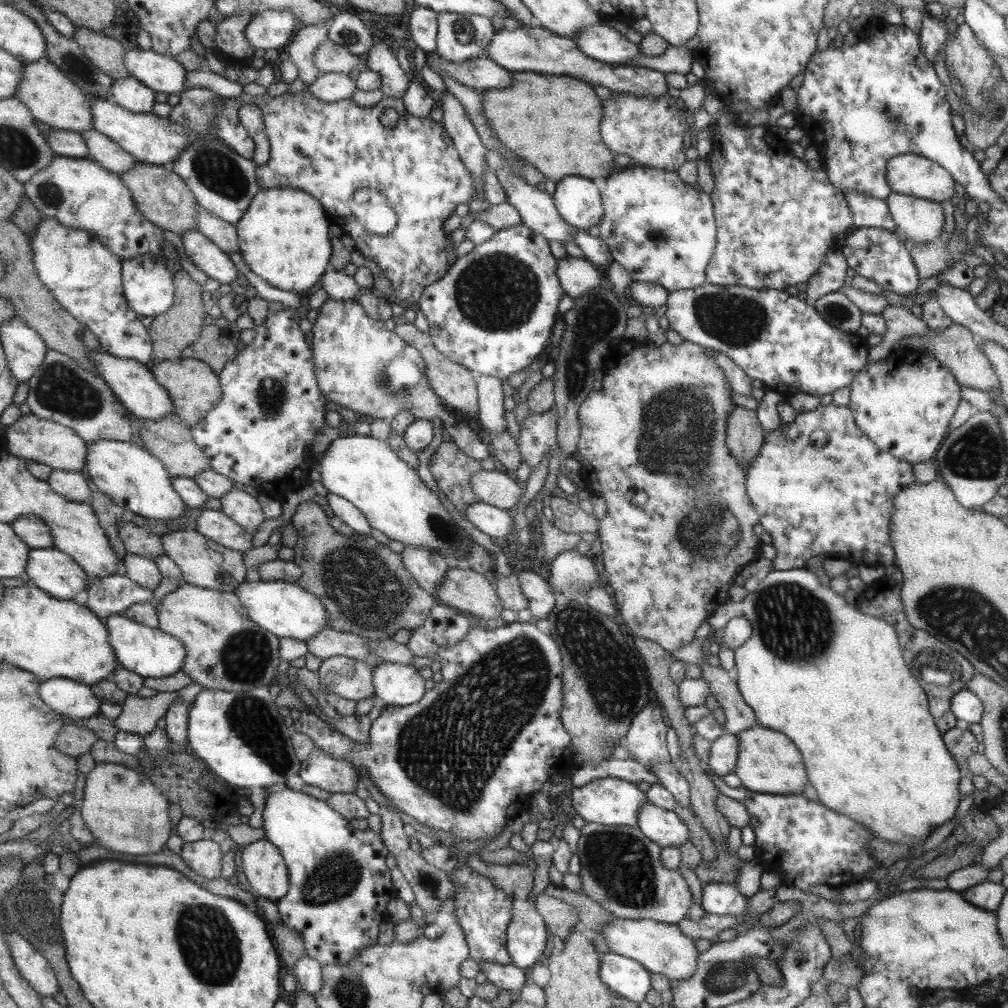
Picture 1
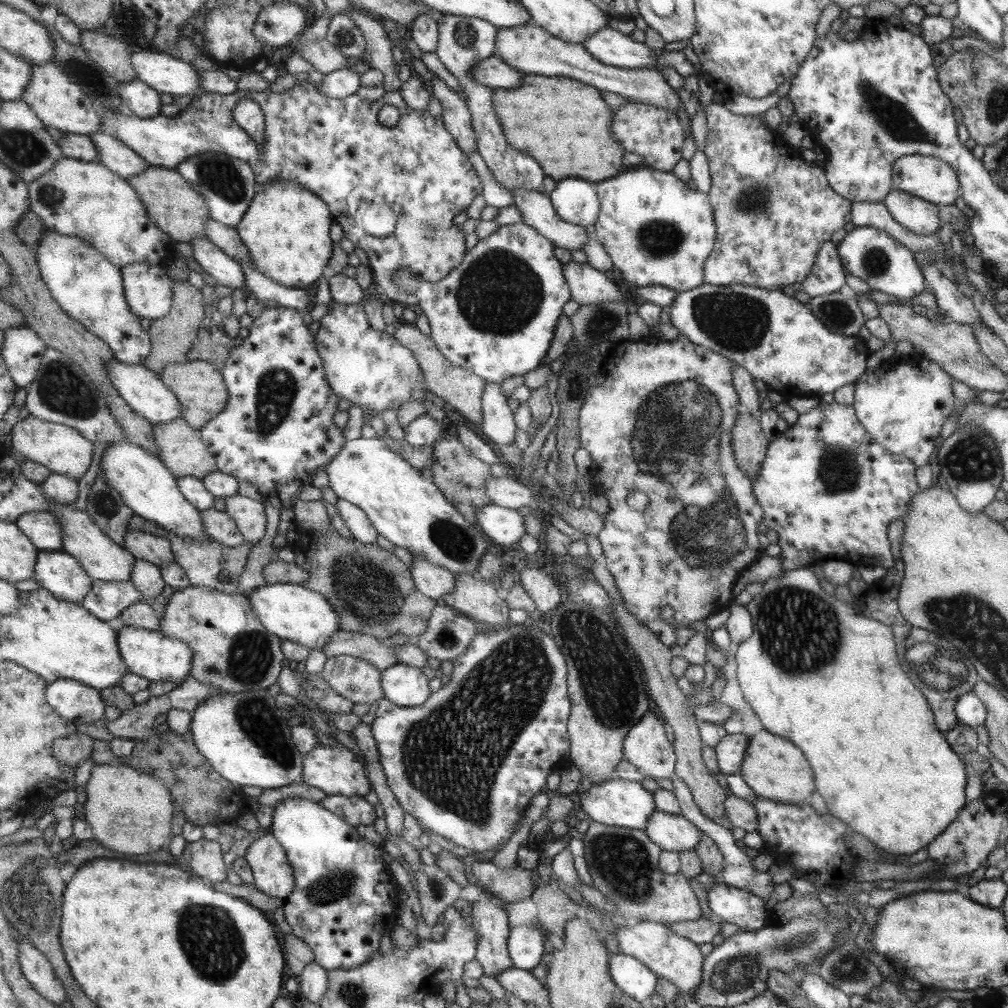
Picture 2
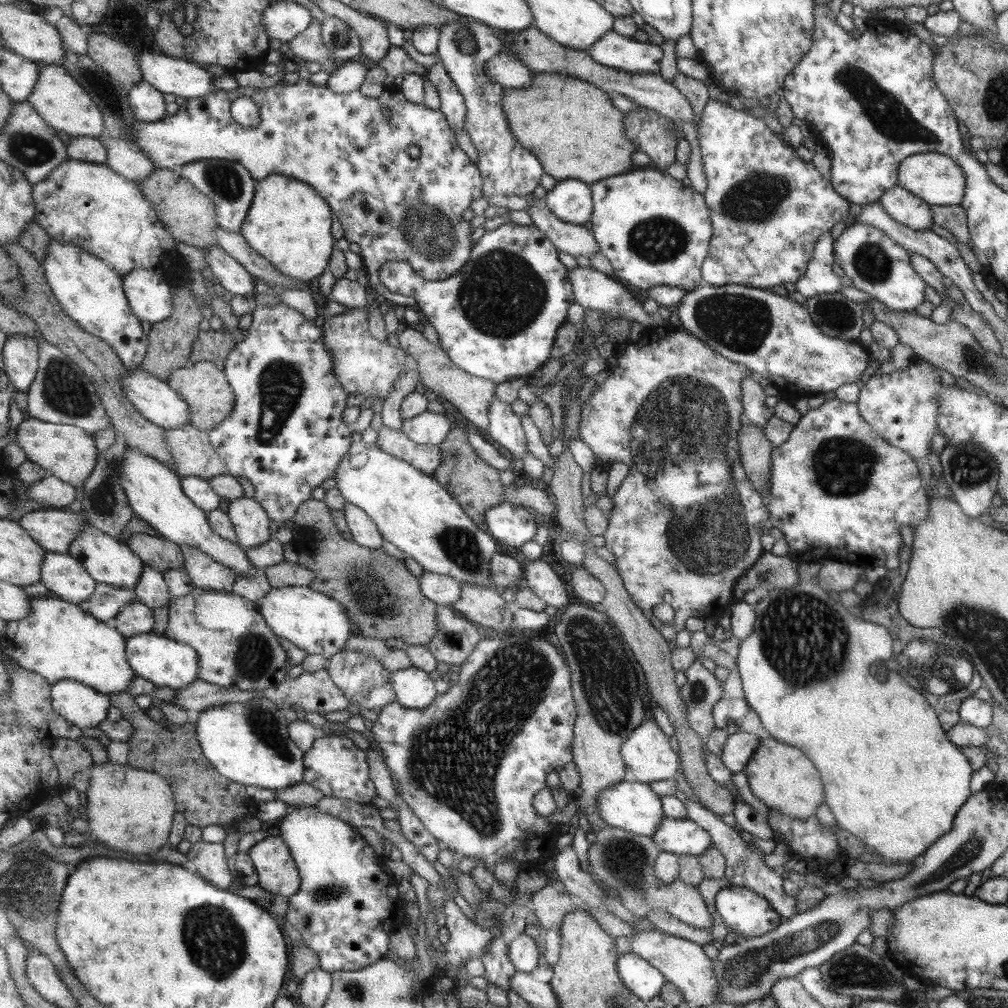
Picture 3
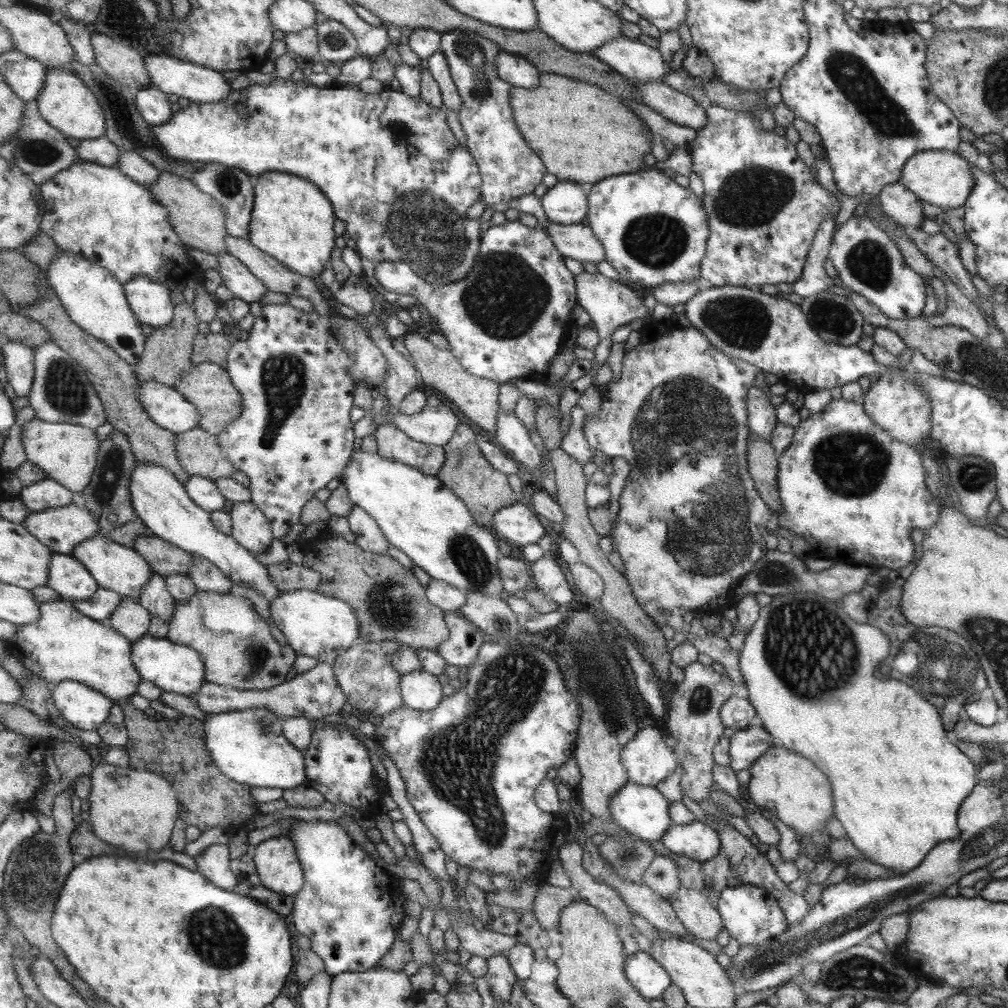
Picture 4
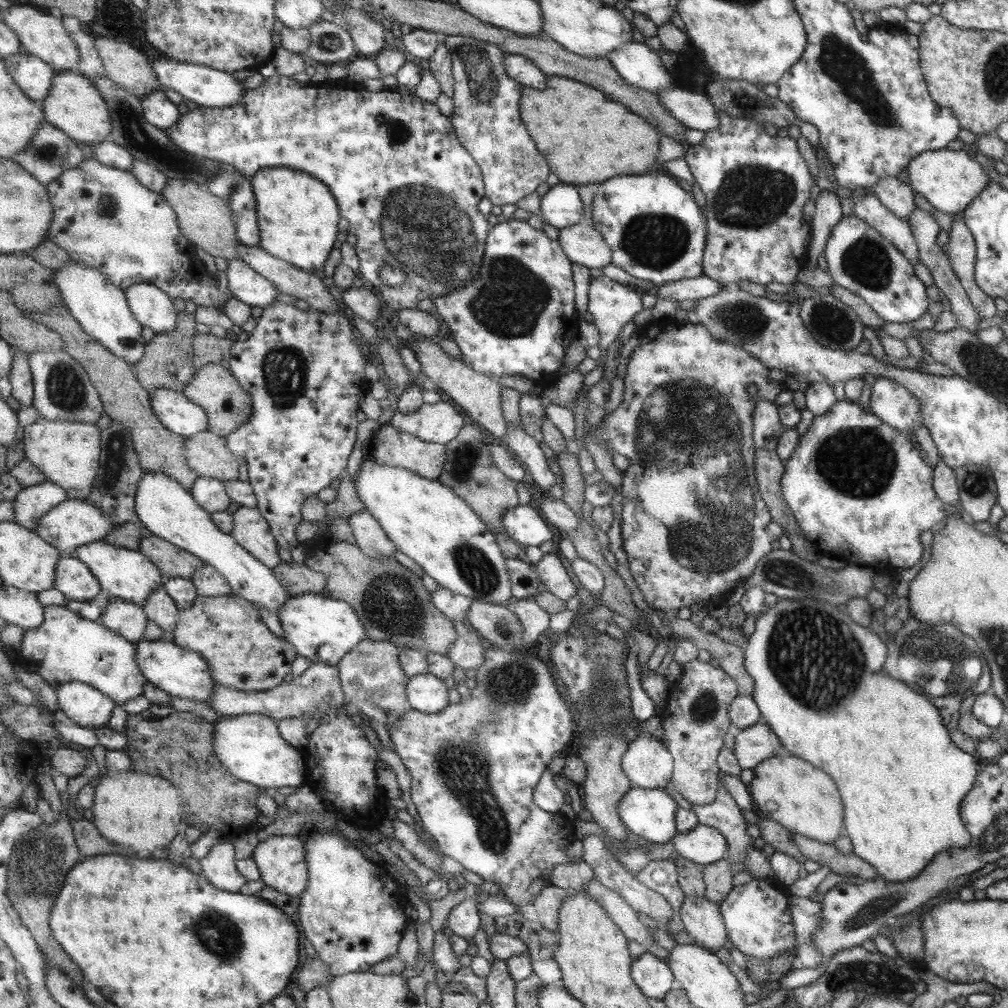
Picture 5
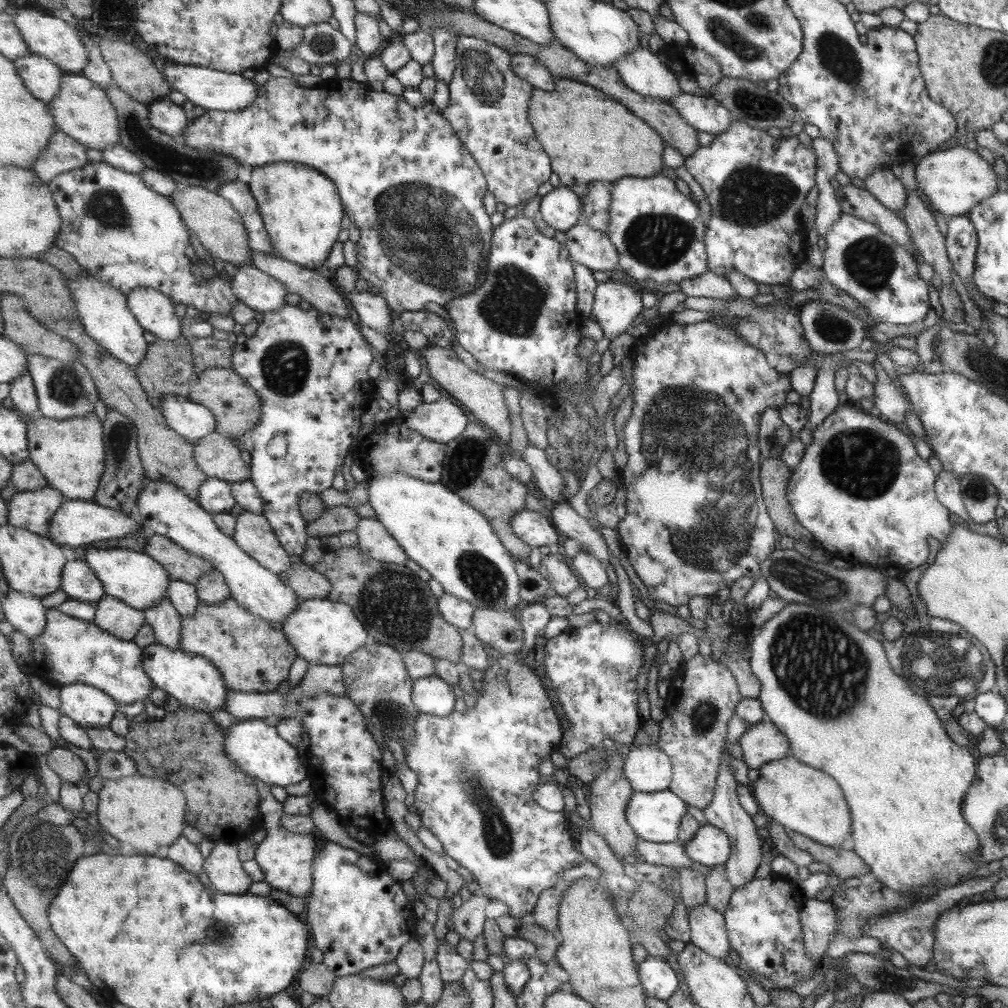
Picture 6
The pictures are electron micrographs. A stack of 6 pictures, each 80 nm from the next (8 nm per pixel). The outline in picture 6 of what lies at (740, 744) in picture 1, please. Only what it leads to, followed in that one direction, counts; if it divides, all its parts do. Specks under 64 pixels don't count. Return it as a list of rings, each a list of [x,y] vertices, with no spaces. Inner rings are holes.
[[[792,756],[765,763],[758,771],[757,780],[750,788],[760,812],[770,820],[825,846],[839,847],[851,834],[850,809],[843,790],[828,773],[811,768]]]

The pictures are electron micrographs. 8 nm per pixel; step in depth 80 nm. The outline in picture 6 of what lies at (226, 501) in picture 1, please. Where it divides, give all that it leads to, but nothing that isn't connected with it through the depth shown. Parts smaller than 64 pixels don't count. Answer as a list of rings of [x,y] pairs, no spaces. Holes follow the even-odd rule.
[[[243,511],[237,517],[237,528],[232,538],[249,556],[277,575],[291,570],[290,553],[285,551],[265,516]]]

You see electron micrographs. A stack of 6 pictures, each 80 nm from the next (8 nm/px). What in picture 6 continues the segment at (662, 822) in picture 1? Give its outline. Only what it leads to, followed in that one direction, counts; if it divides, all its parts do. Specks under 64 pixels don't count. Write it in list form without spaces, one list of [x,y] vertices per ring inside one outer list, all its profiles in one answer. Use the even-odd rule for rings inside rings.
[[[707,823],[698,825],[696,833],[682,847],[689,860],[707,867],[725,864],[731,854],[727,833]]]

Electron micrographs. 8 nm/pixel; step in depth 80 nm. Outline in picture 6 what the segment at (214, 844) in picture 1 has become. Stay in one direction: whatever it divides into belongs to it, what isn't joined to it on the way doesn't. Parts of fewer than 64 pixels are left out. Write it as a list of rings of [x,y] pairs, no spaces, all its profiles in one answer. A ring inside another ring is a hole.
[[[221,842],[215,845],[213,852],[204,858],[204,872],[215,890],[228,895],[249,893],[253,882],[243,870],[238,845]]]

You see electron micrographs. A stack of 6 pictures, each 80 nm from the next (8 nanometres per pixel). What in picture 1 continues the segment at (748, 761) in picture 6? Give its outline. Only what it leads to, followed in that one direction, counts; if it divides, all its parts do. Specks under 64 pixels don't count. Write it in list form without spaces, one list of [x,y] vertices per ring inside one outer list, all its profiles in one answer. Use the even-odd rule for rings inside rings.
[[[723,732],[710,742],[710,753],[704,764],[714,775],[722,777],[736,766],[737,751],[736,736]]]

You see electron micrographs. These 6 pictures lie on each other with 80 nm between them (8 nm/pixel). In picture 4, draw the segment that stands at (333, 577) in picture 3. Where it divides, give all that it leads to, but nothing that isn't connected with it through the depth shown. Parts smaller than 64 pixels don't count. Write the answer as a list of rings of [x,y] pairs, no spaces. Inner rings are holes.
[[[313,498],[304,506],[301,523],[306,527],[295,541],[305,554],[301,566],[315,570],[323,577],[319,582],[318,591],[327,596],[337,597],[352,607],[359,623],[359,642],[387,640],[413,650],[435,650],[437,644],[443,642],[449,634],[443,622],[443,610],[428,600],[424,586],[417,582],[408,568],[397,562],[395,568],[382,568],[373,562],[370,552],[341,540],[341,536],[337,536],[327,524],[331,515],[327,505]],[[314,522],[325,522],[325,527],[317,536],[309,539],[308,524]]]

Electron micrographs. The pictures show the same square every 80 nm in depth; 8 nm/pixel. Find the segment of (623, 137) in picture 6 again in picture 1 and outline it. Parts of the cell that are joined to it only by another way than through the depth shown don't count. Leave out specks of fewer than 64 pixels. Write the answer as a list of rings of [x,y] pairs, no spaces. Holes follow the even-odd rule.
[[[511,72],[511,86],[503,89],[483,91],[482,115],[497,140],[512,154],[533,164],[541,175],[554,183],[564,176],[580,176],[592,181],[597,176],[607,178],[613,172],[613,152],[599,140],[599,120],[601,120],[601,102],[593,88],[575,77],[567,75],[539,74],[533,72]]]

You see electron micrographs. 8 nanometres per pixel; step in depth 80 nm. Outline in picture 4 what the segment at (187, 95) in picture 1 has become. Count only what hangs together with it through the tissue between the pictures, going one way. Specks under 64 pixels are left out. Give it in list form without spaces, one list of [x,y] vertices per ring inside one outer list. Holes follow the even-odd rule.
[[[217,162],[205,163],[205,166],[199,168],[199,172],[192,177],[192,181],[203,192],[209,193],[224,205],[225,212],[227,212],[228,234],[248,239],[251,235],[252,212],[256,204],[255,180],[241,168],[233,168]]]

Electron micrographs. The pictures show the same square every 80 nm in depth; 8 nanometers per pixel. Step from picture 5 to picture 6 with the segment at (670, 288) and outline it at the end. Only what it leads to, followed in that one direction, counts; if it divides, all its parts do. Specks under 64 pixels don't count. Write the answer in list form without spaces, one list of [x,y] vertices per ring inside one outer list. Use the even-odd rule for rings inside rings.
[[[707,270],[703,275],[696,276],[695,279],[685,279],[679,283],[679,292],[682,292],[686,298],[705,298],[716,300],[729,300],[735,298],[727,278],[717,276]]]

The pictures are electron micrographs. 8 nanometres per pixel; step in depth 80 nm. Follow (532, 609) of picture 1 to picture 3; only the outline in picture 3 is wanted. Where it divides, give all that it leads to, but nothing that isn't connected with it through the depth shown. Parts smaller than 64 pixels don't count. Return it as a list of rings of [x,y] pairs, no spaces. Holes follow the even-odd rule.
[[[538,558],[524,563],[523,585],[537,595],[545,606],[559,609],[559,606],[565,606],[569,602],[565,588],[557,574],[549,564]]]

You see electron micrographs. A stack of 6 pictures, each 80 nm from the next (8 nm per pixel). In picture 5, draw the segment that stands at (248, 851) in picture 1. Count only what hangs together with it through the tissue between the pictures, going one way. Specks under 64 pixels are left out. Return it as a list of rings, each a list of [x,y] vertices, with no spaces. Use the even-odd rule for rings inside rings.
[[[272,836],[255,849],[254,862],[265,886],[301,896],[309,882],[303,836]]]

